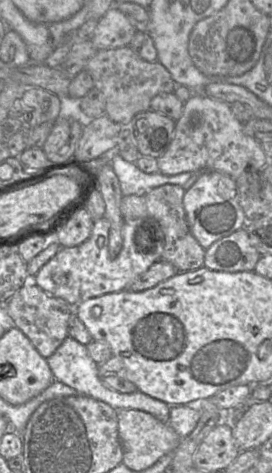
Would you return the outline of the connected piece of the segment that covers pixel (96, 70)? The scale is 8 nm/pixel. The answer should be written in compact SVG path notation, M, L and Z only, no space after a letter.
M130 45L99 50L85 69L92 77L94 87L105 97L105 114L122 126L129 126L134 116L150 109L151 100L161 93L173 93L176 82L159 62L148 62L137 55Z

